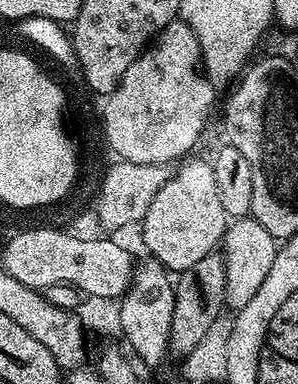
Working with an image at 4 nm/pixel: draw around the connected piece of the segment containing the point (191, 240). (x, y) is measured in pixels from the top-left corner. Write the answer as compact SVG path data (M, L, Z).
M209 159L189 160L173 169L168 182L160 186L160 194L152 198L146 217L140 221L142 240L150 251L147 253L174 274L188 270L188 266L200 262L204 254L215 251L228 227L228 217L216 191L213 163Z

